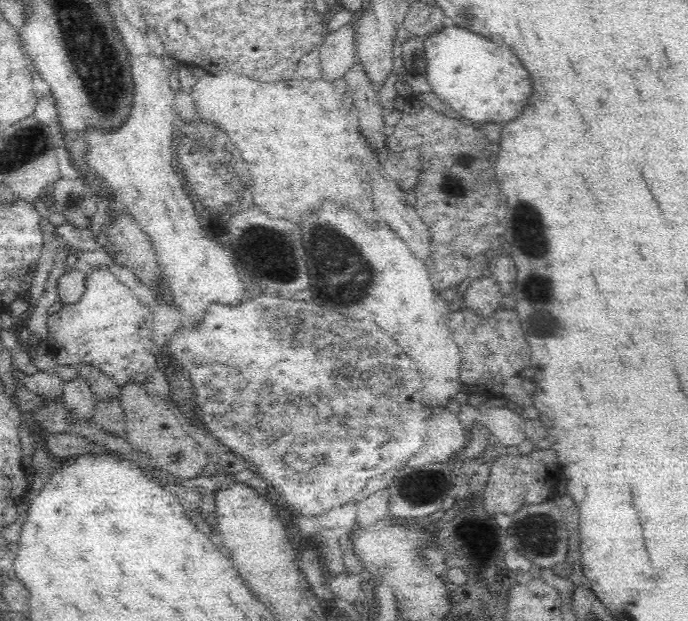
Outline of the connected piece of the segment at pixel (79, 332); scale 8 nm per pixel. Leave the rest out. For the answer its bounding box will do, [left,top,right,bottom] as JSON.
[47,266,158,389]

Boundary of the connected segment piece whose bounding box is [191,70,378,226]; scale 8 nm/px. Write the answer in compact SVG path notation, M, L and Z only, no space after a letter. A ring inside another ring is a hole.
M222 70L222 72L218 72L218 74L204 74L204 76L200 76L198 78L198 82L192 86L191 93L191 101L194 102L194 107L198 111L200 115L200 120L203 125L216 125L218 129L222 129L230 140L234 144L236 144L236 148L240 150L240 154L242 154L242 158L246 160L246 164L250 166L250 172L278 172L278 174L252 174L252 178L254 178L254 204L256 206L262 206L264 208L264 212L270 216L270 218L286 218L286 220L298 220L300 216L304 216L308 210L318 210L318 206L320 206L320 202L322 200L338 200L338 202L342 202L342 204L346 204L348 208L352 208L352 210L356 210L358 212L358 216L362 216L370 226L374 226L376 224L376 220L374 220L374 216L378 218L376 212L372 210L374 208L372 202L372 190L370 190L370 177L368 172L366 172L366 168L362 166L362 162L358 160L358 156L360 156L360 150L362 150L362 154L365 152L365 145L362 148L362 144L360 144L360 133L358 133L358 128L356 126L350 126L350 120L348 120L348 110L344 108L344 104L348 104L348 102L344 102L342 100L342 96L336 92L336 88L334 88L334 84L330 84L330 82L326 82L326 80L304 80L304 78L298 78L298 80L286 80L286 82L264 82L264 84L260 84L260 82L256 82L256 80L250 80L250 78L246 78L246 76L240 76L240 74L236 74L236 72L230 72L230 70ZM304 172L312 172L310 176L306 176L306 184L322 184L322 186L304 186Z

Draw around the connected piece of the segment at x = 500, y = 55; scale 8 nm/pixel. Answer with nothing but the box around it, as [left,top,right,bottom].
[423,24,532,122]

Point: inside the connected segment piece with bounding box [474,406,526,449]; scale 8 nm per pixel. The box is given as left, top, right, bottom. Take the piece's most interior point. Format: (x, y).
(506, 425)

